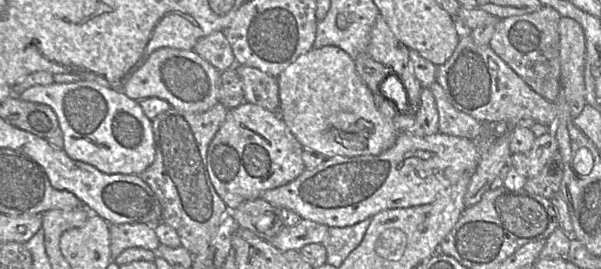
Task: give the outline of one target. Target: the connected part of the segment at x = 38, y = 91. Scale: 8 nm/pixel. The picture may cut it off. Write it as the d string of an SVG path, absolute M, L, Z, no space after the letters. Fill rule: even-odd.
M79 80L71 83L35 85L19 95L24 101L41 103L50 106L57 115L59 128L63 133L63 150L77 161L94 166L105 174L139 175L154 161L156 147L152 121L144 114L138 101L135 101L122 90L113 90L94 81Z

